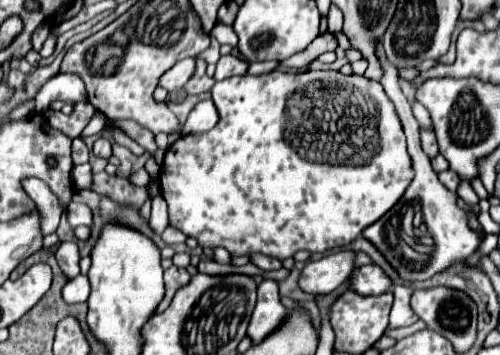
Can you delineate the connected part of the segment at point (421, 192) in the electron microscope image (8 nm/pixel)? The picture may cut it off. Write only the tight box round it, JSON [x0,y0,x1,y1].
[361,42,483,282]

